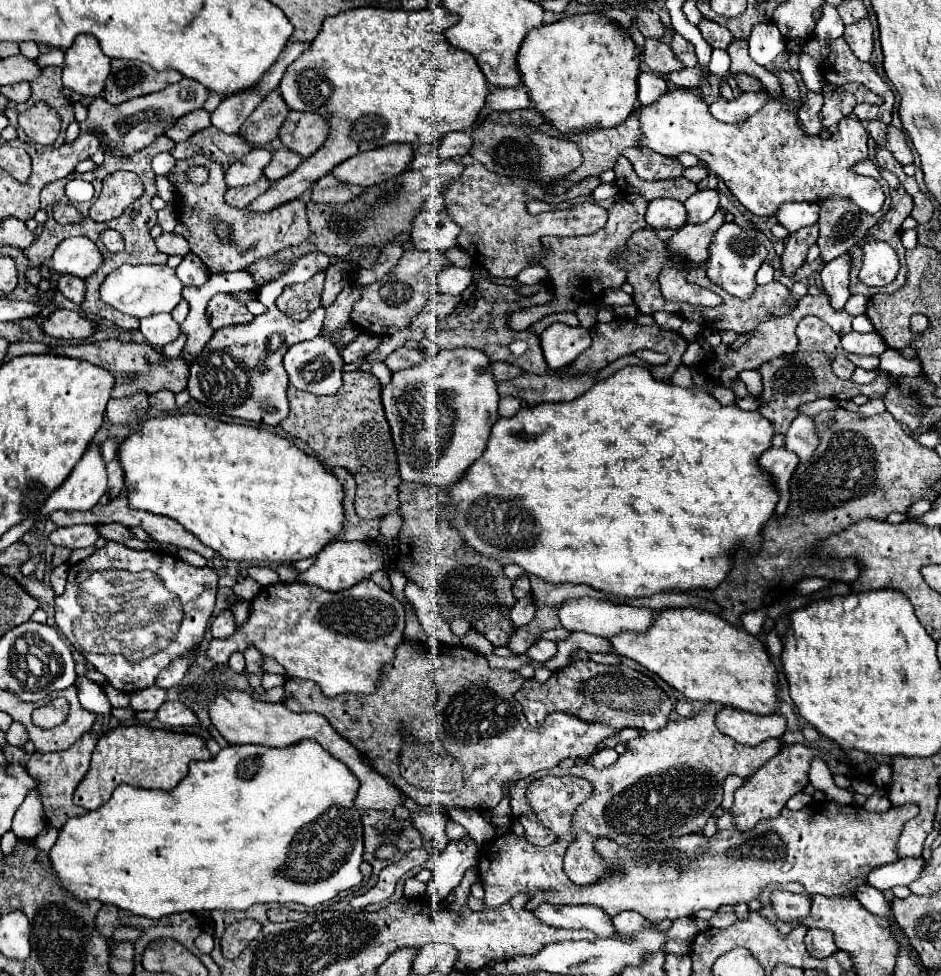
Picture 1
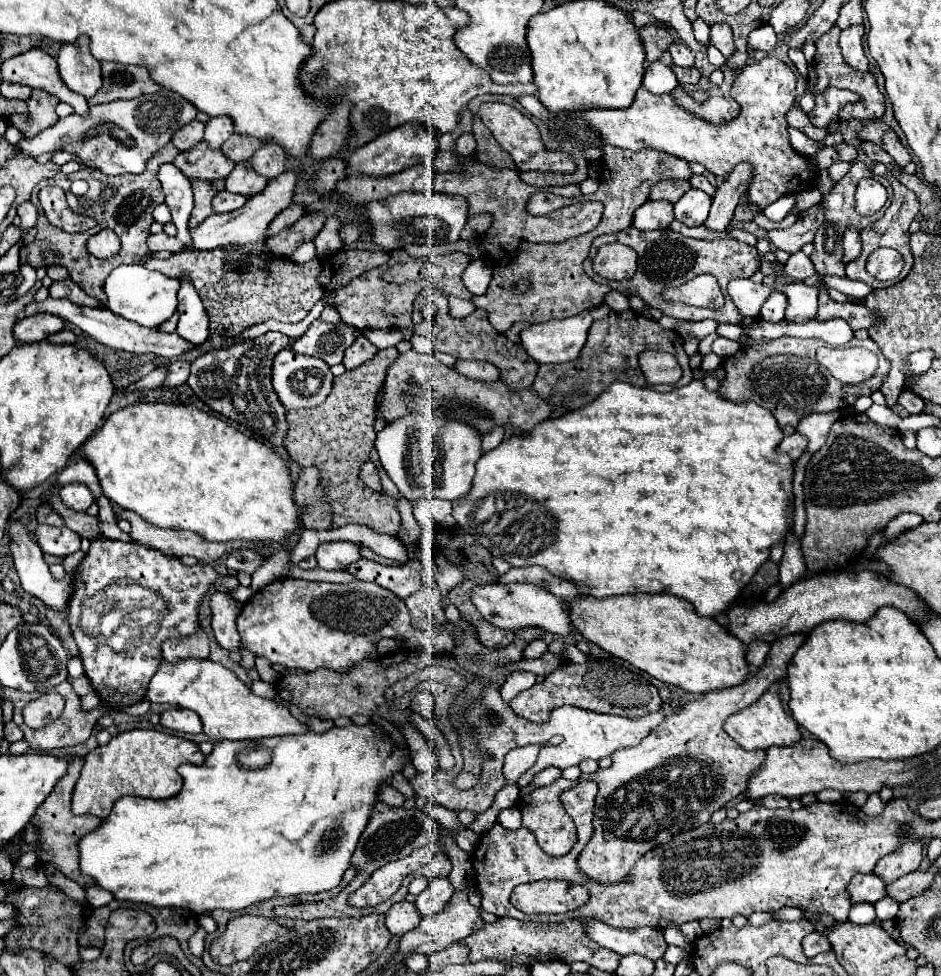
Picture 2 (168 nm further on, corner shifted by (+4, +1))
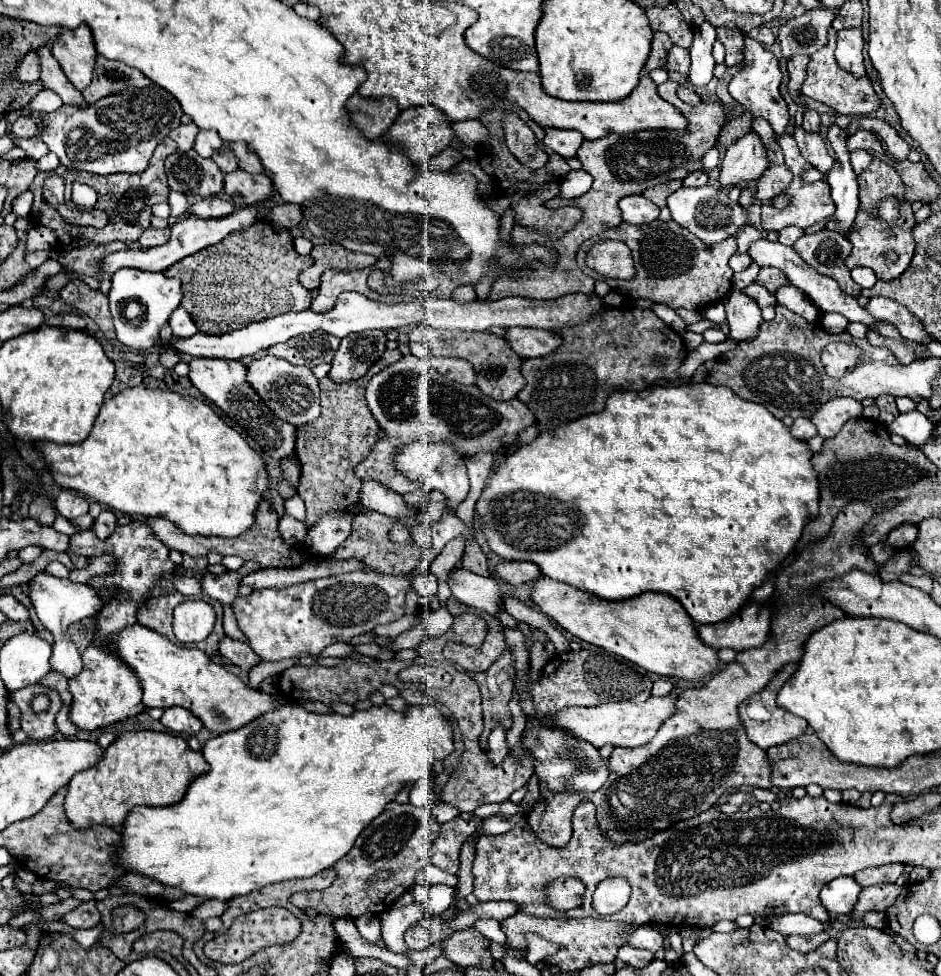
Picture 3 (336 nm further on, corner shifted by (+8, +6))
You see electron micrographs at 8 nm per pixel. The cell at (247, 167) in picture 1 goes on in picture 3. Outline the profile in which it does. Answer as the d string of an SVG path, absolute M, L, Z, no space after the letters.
M238 168L224 176L224 192L238 208L250 206L272 194L272 180L266 174L248 174Z

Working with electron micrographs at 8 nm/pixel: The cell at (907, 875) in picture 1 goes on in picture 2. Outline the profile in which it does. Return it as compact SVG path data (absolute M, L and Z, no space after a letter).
M874 873L858 875L854 877L854 881L850 881L846 891L850 895L850 903L872 903L874 905L878 899L884 897L884 881L878 881Z

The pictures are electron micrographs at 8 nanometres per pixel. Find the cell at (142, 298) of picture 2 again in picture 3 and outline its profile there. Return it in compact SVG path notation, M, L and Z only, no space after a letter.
M120 268L114 272L112 288L108 292L110 312L114 318L116 338L136 350L148 350L156 344L160 328L168 322L172 310L182 300L180 280L166 278L162 272L144 272L136 268Z

